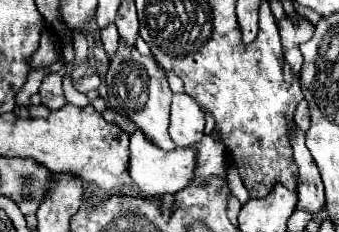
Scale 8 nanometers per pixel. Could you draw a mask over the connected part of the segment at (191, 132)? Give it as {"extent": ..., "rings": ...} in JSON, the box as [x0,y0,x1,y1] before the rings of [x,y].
{"extent":[169,93,205,147],"rings":[[[175,93],[171,103],[169,135],[177,147],[193,147],[205,129],[205,113],[187,93]]]}

